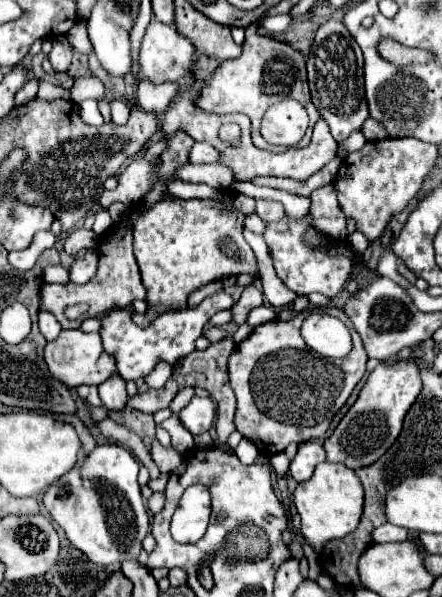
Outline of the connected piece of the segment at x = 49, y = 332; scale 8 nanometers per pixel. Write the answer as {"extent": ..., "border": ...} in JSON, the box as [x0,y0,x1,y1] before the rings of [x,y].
{"extent":[40,311,58,341],"border":[[[42,311],[40,331],[42,331],[42,335],[44,335],[48,341],[56,339],[56,335],[58,335],[58,321],[56,321],[56,317],[54,317],[54,315],[50,315],[48,311]]]}

